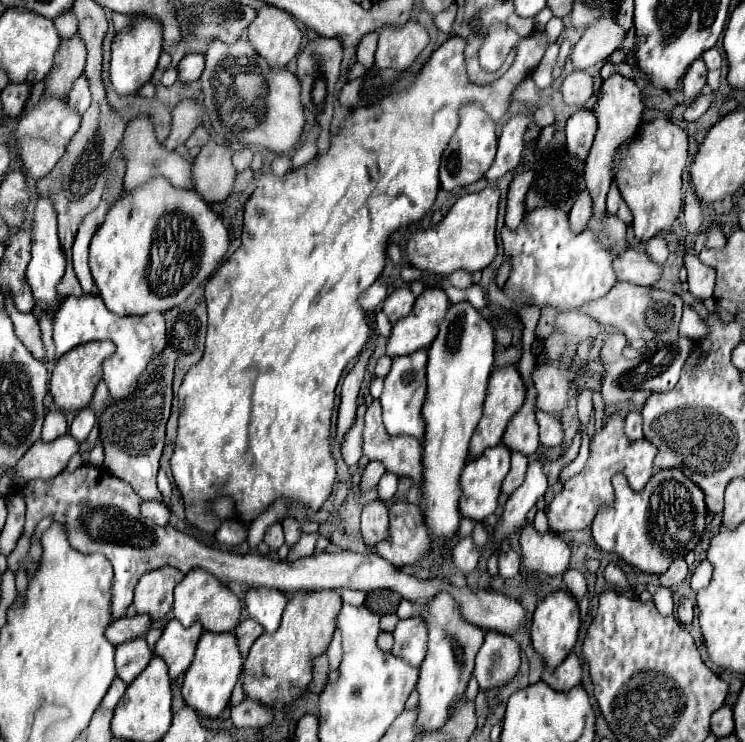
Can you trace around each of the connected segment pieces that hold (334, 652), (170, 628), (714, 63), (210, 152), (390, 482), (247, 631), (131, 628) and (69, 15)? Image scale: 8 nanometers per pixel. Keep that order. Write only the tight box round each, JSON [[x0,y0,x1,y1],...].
[[324,635,340,675],[154,619,202,679],[702,49,722,69],[192,141,236,203],[378,473,398,501],[236,619,264,659],[106,615,152,647],[54,9,78,39]]

